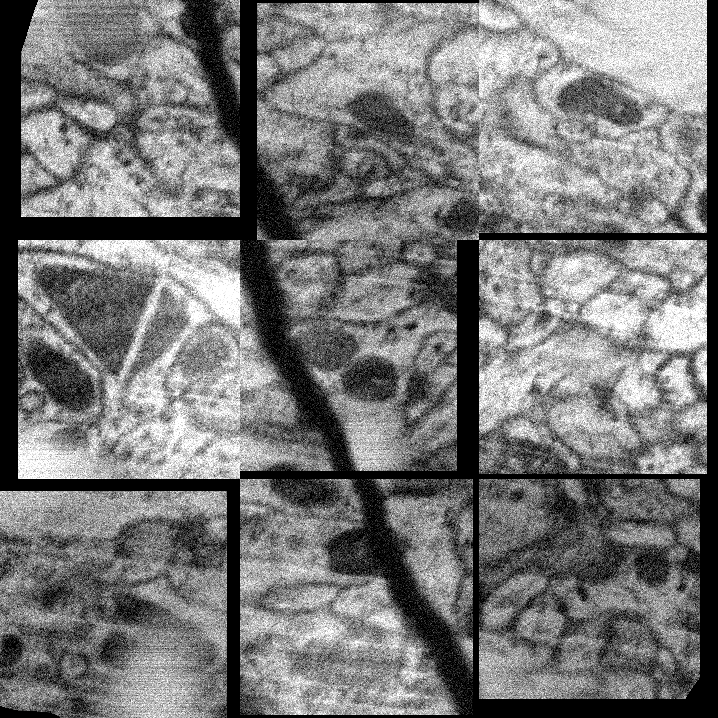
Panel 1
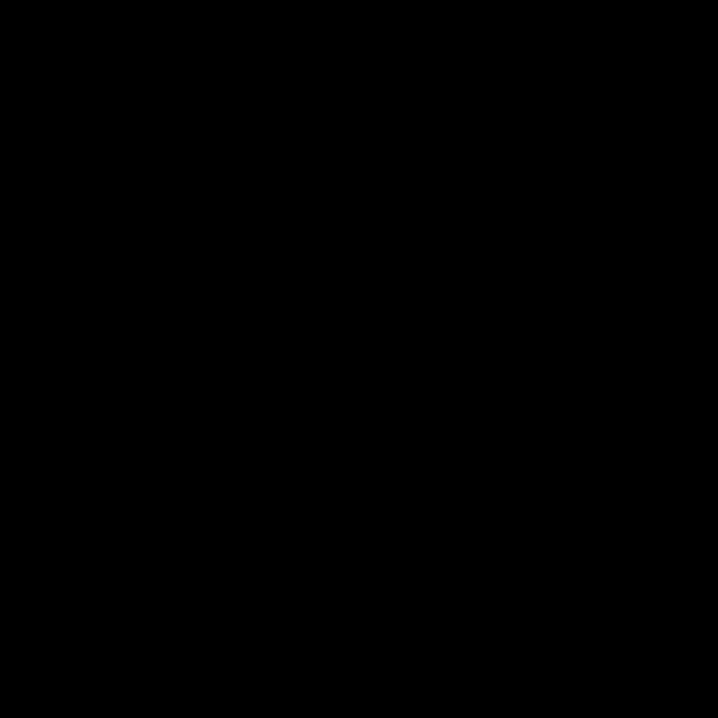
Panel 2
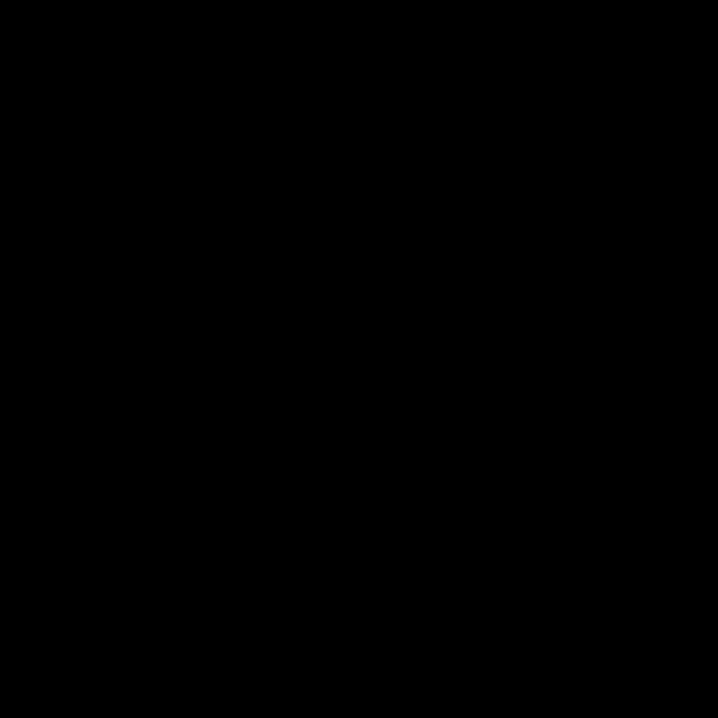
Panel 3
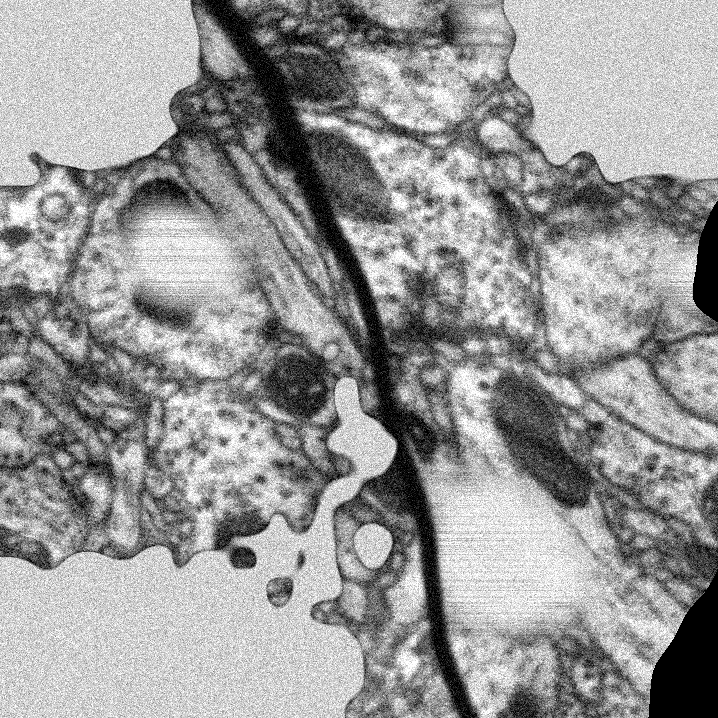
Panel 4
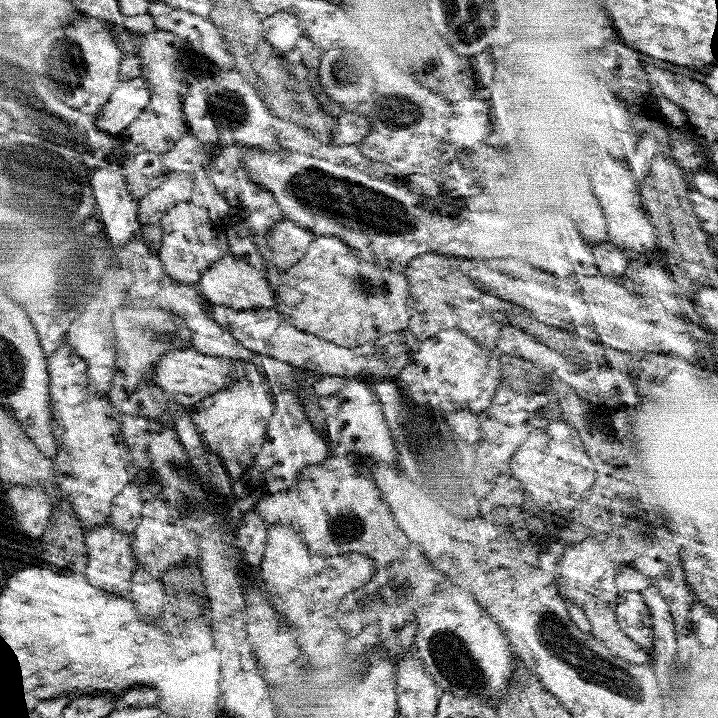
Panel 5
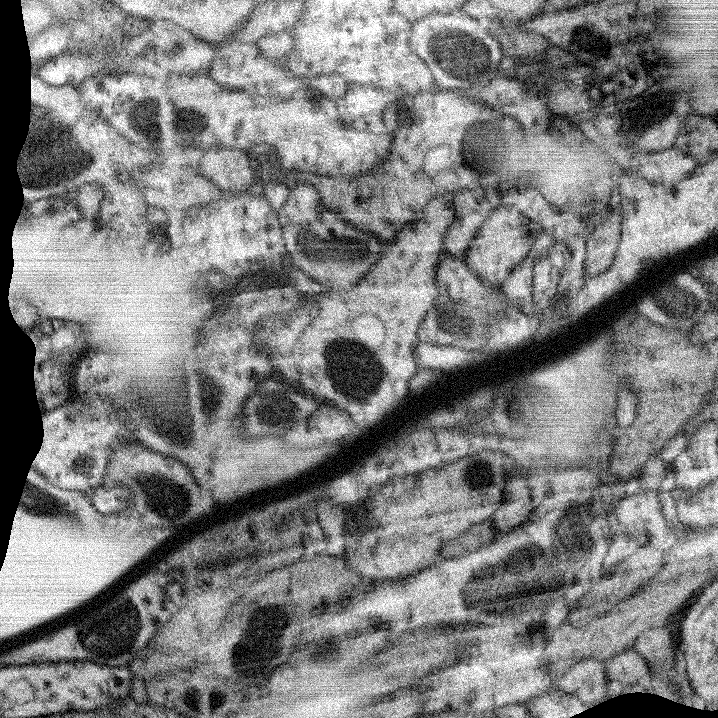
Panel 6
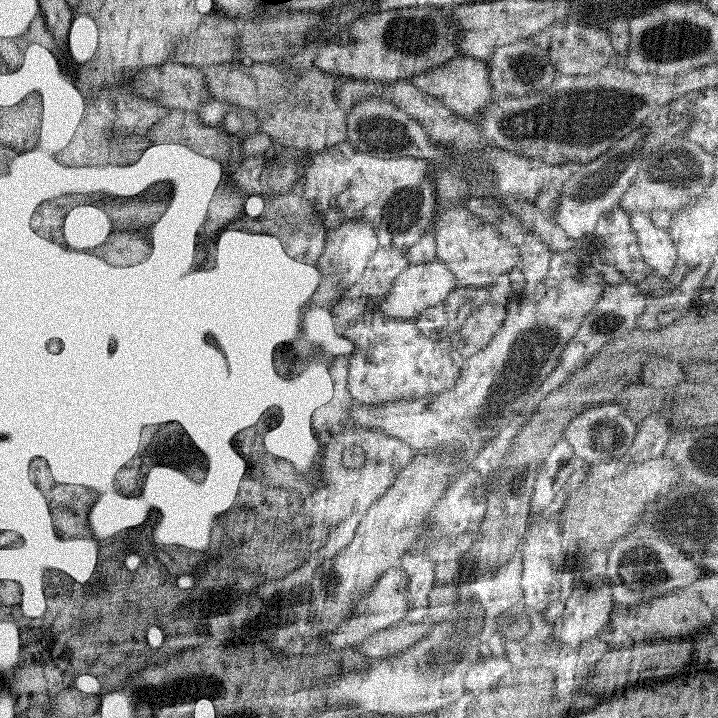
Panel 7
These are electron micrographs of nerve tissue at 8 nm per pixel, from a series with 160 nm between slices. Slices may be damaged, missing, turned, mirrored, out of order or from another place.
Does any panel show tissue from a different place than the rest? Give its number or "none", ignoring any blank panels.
4

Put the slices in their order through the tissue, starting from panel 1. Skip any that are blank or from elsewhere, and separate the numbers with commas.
1, 6, 7, 5

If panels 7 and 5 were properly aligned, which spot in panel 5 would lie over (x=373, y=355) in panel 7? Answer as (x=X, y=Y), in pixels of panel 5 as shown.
(x=321, y=328)

